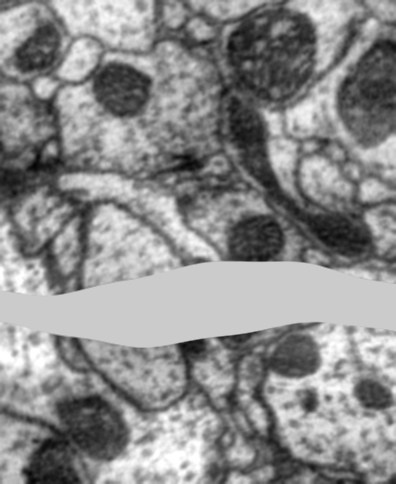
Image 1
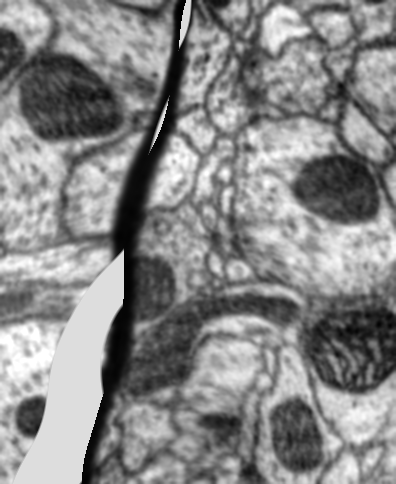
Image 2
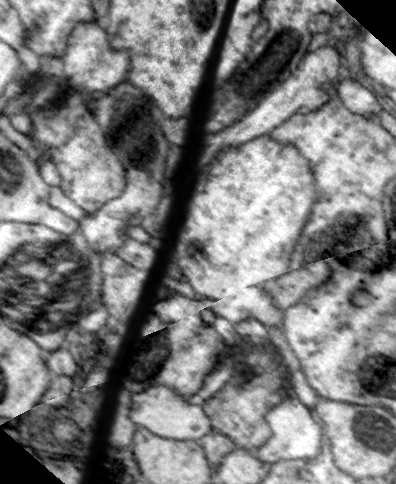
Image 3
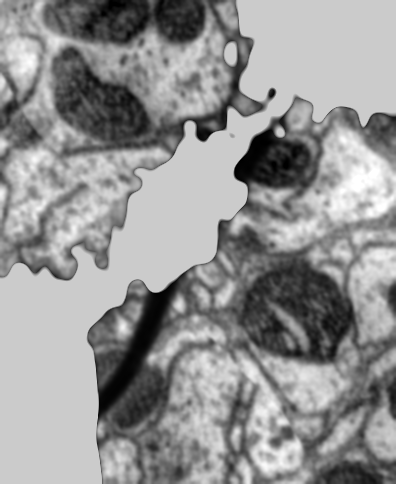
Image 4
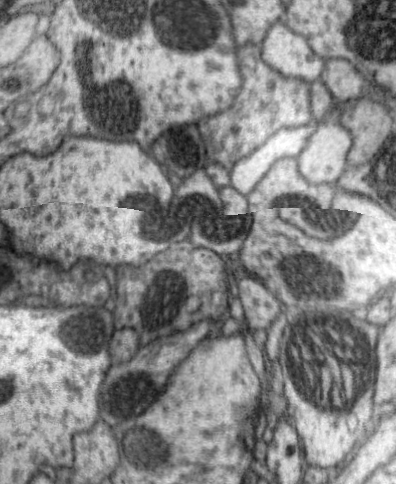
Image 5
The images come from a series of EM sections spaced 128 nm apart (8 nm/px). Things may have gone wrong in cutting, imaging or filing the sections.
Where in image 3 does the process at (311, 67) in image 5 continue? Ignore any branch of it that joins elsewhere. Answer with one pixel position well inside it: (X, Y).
(295, 435)

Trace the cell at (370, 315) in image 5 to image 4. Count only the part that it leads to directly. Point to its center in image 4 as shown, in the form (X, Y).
(343, 254)

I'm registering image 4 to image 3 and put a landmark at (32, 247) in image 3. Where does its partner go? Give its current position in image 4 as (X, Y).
(276, 341)

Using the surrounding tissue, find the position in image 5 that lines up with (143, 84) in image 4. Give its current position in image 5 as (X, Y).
(136, 75)

